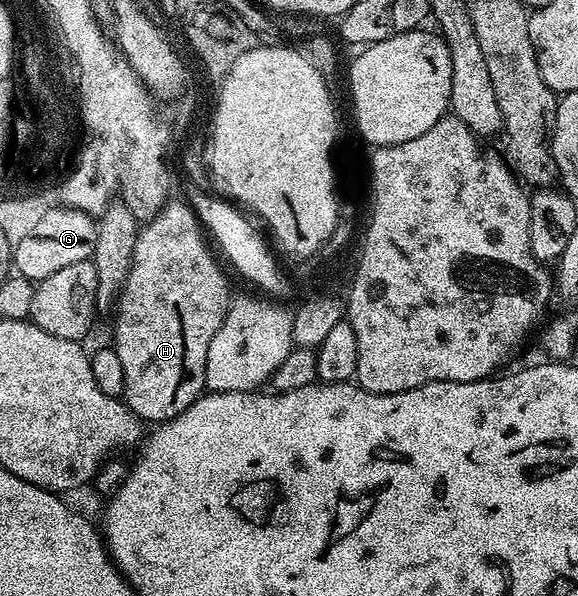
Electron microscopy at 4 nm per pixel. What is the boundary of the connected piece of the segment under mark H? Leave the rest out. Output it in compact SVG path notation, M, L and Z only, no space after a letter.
M168 203L159 215L140 227L136 249L133 250L132 268L117 297L119 321L115 324L113 347L124 371L121 396L132 414L143 422L172 420L204 395L209 342L213 342L213 334L221 330L233 303L227 276L207 249L209 240L200 220L189 203L175 203Z

